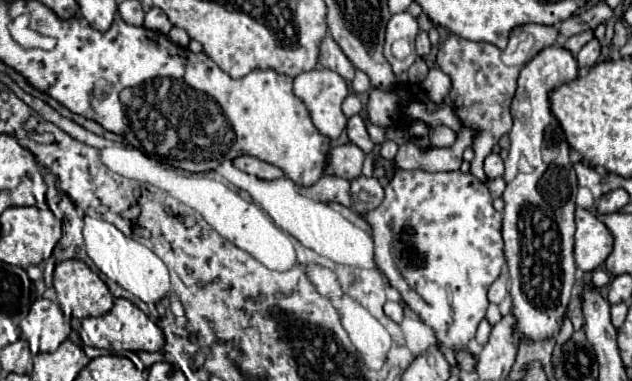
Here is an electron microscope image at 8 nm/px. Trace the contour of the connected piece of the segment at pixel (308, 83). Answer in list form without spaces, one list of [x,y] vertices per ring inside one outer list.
[[[318,67],[318,69],[312,69],[312,71],[306,71],[302,75],[298,75],[294,79],[294,95],[304,101],[308,113],[310,113],[310,119],[314,121],[314,127],[326,135],[328,139],[338,139],[340,133],[344,131],[346,127],[346,115],[342,113],[342,101],[346,99],[346,95],[350,93],[348,89],[348,83],[338,77],[338,73],[330,71],[330,69],[324,69],[324,67]]]

